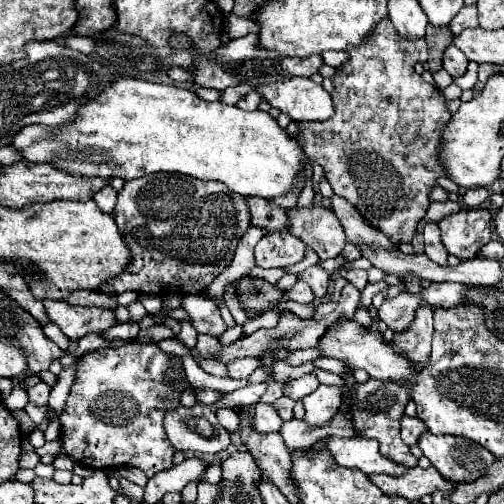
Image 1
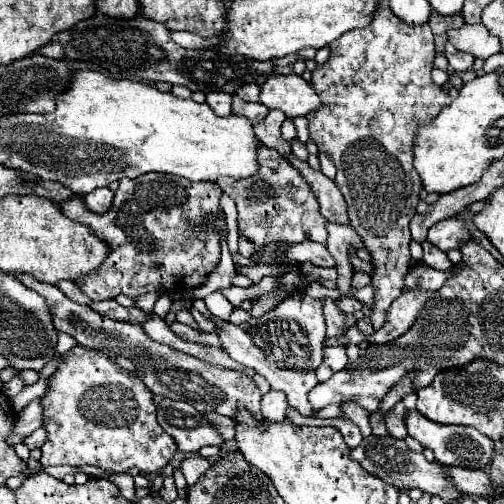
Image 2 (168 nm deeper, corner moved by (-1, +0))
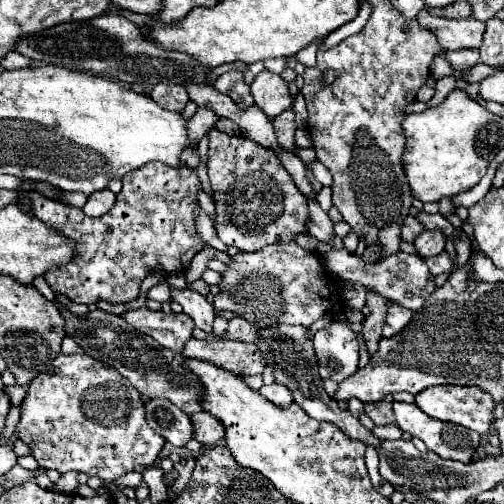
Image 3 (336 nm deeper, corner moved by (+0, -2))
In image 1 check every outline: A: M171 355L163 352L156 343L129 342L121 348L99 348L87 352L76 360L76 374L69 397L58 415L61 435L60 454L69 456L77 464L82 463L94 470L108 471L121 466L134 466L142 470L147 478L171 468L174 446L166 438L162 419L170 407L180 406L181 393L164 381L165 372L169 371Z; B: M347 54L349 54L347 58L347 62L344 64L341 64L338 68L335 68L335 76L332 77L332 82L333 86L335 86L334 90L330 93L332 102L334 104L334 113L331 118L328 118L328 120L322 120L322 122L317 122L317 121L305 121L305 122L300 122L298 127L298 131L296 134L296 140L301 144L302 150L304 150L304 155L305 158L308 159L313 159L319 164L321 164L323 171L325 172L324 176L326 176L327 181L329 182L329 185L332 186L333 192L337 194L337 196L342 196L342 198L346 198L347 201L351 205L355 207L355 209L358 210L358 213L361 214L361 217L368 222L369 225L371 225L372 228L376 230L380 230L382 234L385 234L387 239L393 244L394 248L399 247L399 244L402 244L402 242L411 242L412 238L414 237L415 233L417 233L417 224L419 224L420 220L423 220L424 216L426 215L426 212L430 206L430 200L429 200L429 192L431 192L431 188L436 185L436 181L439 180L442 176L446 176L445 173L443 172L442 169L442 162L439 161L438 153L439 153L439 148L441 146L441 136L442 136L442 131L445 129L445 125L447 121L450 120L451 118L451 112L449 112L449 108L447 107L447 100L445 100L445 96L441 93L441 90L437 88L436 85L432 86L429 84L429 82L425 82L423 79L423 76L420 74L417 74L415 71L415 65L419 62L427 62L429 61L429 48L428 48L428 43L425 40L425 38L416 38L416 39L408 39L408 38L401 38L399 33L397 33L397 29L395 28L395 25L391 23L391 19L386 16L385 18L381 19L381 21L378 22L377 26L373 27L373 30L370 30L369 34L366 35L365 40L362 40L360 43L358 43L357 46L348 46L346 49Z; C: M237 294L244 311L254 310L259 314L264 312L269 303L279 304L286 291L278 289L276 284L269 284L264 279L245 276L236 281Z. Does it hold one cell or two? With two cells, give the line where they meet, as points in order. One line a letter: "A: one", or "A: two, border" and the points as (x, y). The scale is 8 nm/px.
A: one
B: one
C: one

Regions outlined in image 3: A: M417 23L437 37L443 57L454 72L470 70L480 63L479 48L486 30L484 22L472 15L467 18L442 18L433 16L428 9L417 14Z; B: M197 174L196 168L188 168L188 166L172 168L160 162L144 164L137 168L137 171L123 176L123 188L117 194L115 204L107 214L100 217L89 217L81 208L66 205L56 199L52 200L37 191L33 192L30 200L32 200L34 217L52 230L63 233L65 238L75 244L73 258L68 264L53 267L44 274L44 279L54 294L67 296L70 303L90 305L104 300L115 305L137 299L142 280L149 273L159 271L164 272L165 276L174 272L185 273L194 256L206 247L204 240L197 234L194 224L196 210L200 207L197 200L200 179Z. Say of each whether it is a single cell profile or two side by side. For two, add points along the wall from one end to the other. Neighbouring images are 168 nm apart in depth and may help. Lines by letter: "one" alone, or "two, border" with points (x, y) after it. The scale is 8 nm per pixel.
A: two, border (478, 49), (469, 47), (461, 50), (445, 50), (443, 52)
B: one

